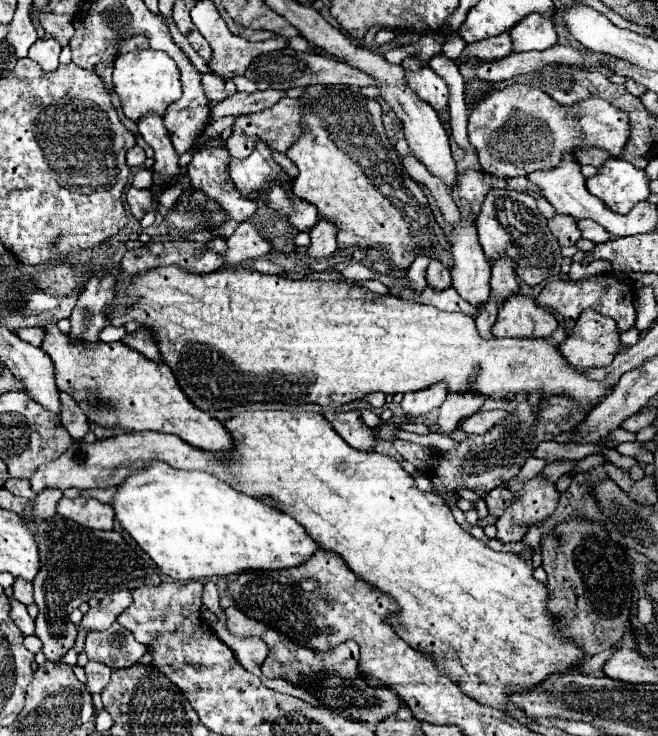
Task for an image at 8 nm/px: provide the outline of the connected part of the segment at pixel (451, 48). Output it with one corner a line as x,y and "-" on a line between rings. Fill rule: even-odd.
451,34
451,36
447,36
447,40
443,44
443,54
447,58
455,60
463,52
463,48
465,48
465,42
461,40
461,36
459,34

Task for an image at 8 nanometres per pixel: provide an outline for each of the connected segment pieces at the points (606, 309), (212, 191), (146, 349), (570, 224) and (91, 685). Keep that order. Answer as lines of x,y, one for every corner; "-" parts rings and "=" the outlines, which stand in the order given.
597,274
591,276
589,280
583,282
561,282
561,280
551,280
541,294
537,296
537,306
543,308
551,308
555,312
559,312
565,320
565,330
569,334
569,328
573,328
577,316
585,310
585,308
593,308
595,312
603,314
603,316
611,316
617,322
619,332
629,330
635,324
635,306
633,306
633,288
629,284
619,282
615,276
611,274
=
195,138
195,154
187,164
187,178
195,190
209,194
221,208
225,208
227,216
231,216
231,220
235,222
245,222
257,212
257,202
241,196
233,180
229,180
229,152
223,146
223,140
219,138
209,142
199,142
199,138
=
139,328
139,332
137,332
135,336
125,336
125,338
123,338
123,344
127,344
127,346
131,346
133,350
141,352
141,354
147,356
149,360
155,360
155,362
161,360
159,350
157,350
157,344
155,344
151,332
145,330
145,328
=
555,216
549,220
549,228
561,246
575,246
577,240
581,240
581,230
569,216
=
91,660
85,666
85,674
87,674
87,688
89,688
89,692
97,694
97,692
101,692
107,686
109,676
111,676
111,668
101,664
101,662
93,662

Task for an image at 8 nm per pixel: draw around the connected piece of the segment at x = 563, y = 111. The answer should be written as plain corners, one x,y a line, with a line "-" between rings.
515,84
501,92
495,92
481,100
473,112
469,114
469,144
475,148
479,156
479,164
487,174
499,178
515,178
515,176
529,176
529,172
537,172
537,168
553,168
553,164
561,164
561,152
569,152
575,156
577,148
601,148
611,154
611,158
621,158
621,152
629,140
629,116
611,106
607,100
591,98
583,102
575,102
571,106
571,114
567,108
561,108
553,98
545,92
529,86
529,84

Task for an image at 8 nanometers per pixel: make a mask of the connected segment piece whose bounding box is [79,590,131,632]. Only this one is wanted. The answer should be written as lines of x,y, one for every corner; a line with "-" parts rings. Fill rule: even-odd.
129,590
107,594
99,602
99,606
89,608
89,612
83,614
83,620
81,620
79,628
87,628
87,632
107,630
129,604
131,604
131,592

